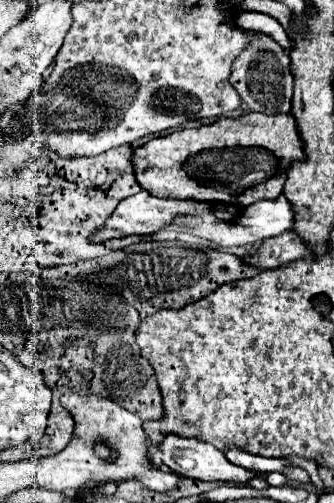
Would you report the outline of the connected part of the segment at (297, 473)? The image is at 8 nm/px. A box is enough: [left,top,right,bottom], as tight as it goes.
[282,468,310,484]

